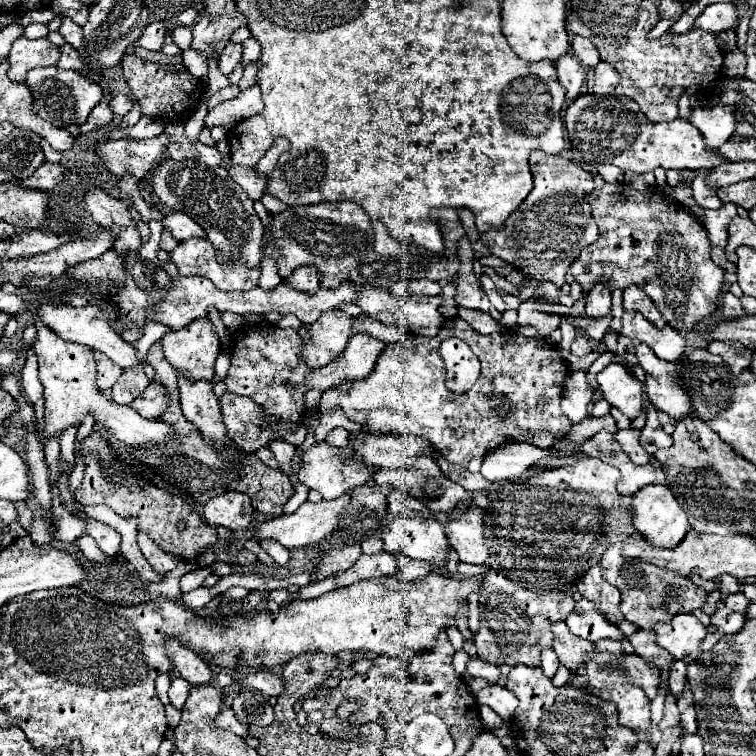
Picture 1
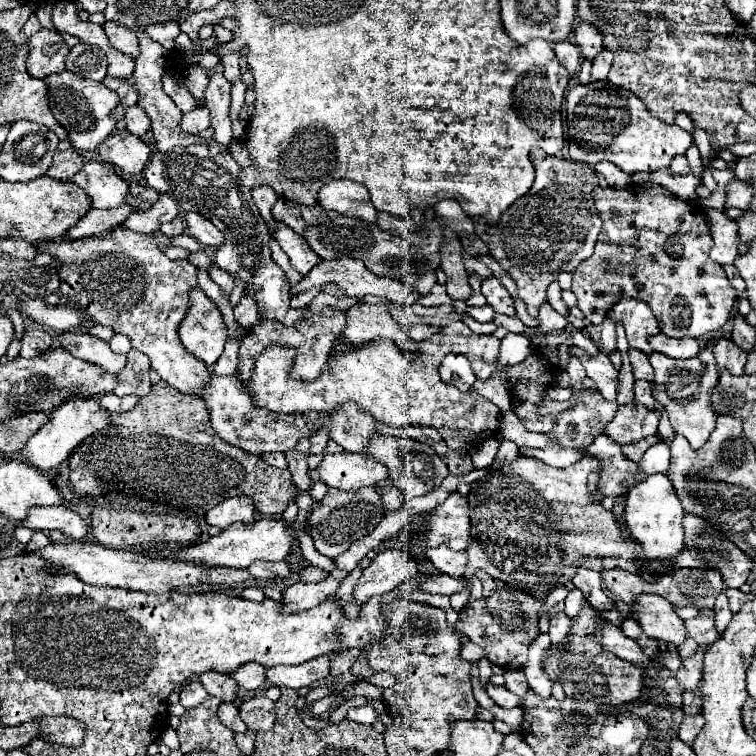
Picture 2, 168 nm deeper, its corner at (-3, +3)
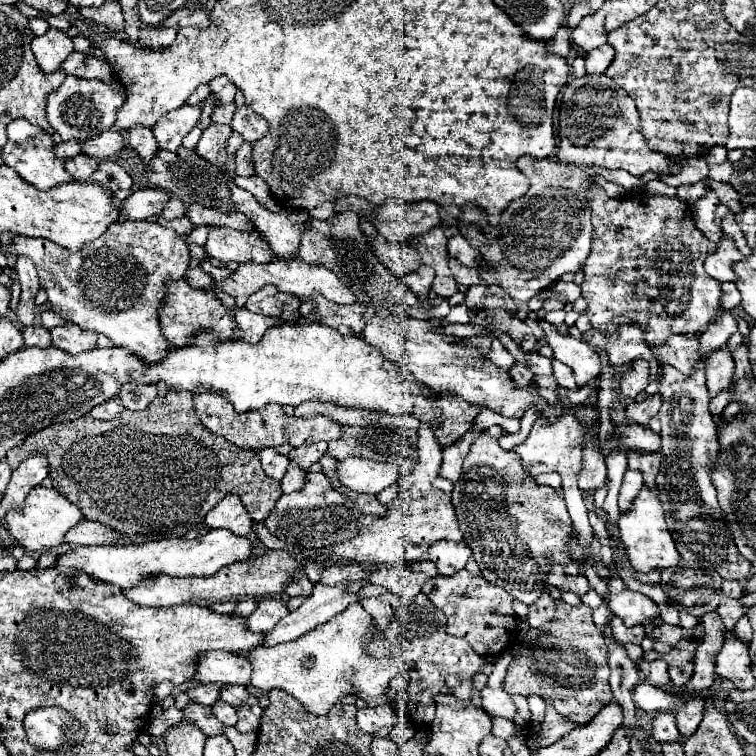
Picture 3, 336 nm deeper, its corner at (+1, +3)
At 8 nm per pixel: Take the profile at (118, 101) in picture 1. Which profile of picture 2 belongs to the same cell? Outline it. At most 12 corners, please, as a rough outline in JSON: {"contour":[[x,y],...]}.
{"contour":[[132,105],[126,109],[124,125],[136,137],[150,129],[148,115]]}

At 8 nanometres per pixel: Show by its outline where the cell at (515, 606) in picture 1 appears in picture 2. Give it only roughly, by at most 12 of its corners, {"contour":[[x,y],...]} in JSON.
{"contour":[[476,571],[482,597],[456,631],[522,669],[542,599]]}

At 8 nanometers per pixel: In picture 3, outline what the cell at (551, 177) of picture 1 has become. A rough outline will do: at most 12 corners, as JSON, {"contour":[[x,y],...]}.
{"contour":[[520,157],[530,189],[460,232],[480,277],[528,301],[580,273],[592,245],[588,175]]}

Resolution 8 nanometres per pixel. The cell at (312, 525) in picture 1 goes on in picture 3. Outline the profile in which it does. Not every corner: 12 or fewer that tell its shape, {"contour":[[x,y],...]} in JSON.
{"contour":[[228,529],[128,547],[74,547],[70,569],[118,589],[142,577],[214,575],[256,547]]}

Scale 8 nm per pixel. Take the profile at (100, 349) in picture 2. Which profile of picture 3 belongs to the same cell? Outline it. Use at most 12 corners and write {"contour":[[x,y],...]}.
{"contour":[[74,323],[50,329],[52,345],[72,357],[96,349],[96,333]]}

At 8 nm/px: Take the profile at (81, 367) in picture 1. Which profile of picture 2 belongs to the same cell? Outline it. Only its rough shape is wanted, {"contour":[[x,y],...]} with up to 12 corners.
{"contour":[[68,399],[20,451],[50,471],[110,425],[98,399]]}

